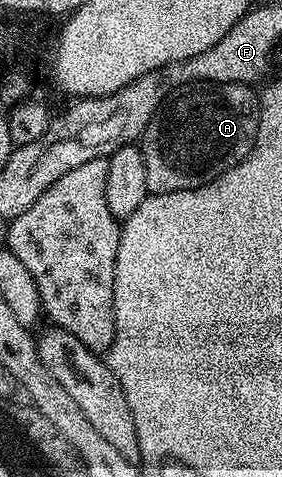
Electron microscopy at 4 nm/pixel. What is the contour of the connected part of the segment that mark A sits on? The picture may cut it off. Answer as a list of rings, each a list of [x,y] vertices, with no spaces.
[[[205,83],[171,91],[141,137],[148,193],[199,188],[244,160],[259,129],[259,96],[255,91],[245,84]]]

